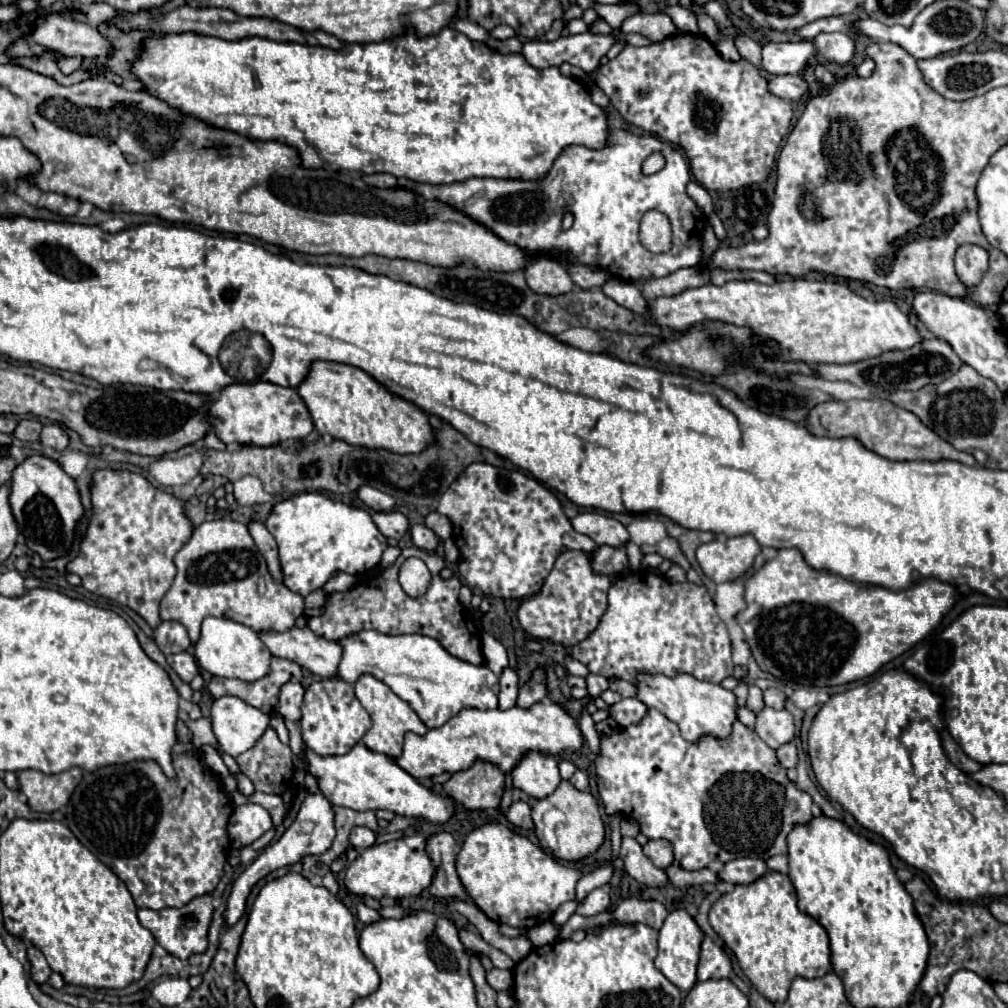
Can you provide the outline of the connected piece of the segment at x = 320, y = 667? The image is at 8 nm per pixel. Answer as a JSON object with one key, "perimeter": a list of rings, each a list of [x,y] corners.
{"perimeter":[[[308,626],[290,628],[286,632],[264,630],[258,632],[260,640],[268,646],[272,656],[296,662],[304,670],[318,676],[336,676],[342,648],[336,642],[320,638]]]}

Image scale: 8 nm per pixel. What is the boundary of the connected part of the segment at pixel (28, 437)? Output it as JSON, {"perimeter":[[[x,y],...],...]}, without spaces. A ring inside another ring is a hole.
{"perimeter":[[[26,418],[26,420],[20,420],[18,428],[14,430],[14,436],[22,442],[38,442],[40,440],[40,430],[42,430],[42,424],[34,418]]]}

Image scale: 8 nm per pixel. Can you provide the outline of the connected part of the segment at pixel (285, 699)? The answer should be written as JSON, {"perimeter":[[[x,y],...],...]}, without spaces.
{"perimeter":[[[284,684],[280,690],[280,700],[278,700],[278,712],[290,720],[290,722],[298,722],[300,720],[300,706],[302,706],[302,698],[304,698],[304,688],[302,684]]]}

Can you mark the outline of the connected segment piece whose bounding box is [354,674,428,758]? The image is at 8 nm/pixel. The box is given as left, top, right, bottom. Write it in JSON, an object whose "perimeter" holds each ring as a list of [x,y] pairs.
{"perimeter":[[[362,674],[358,678],[358,682],[354,684],[354,688],[356,688],[358,700],[362,702],[362,706],[368,710],[368,714],[372,718],[372,728],[362,738],[362,742],[370,750],[386,754],[390,758],[396,758],[402,752],[402,742],[404,742],[406,732],[416,732],[416,734],[426,734],[428,732],[428,728],[418,718],[418,714],[404,700],[400,700],[384,682],[380,682],[378,678],[372,678],[372,674]]]}

